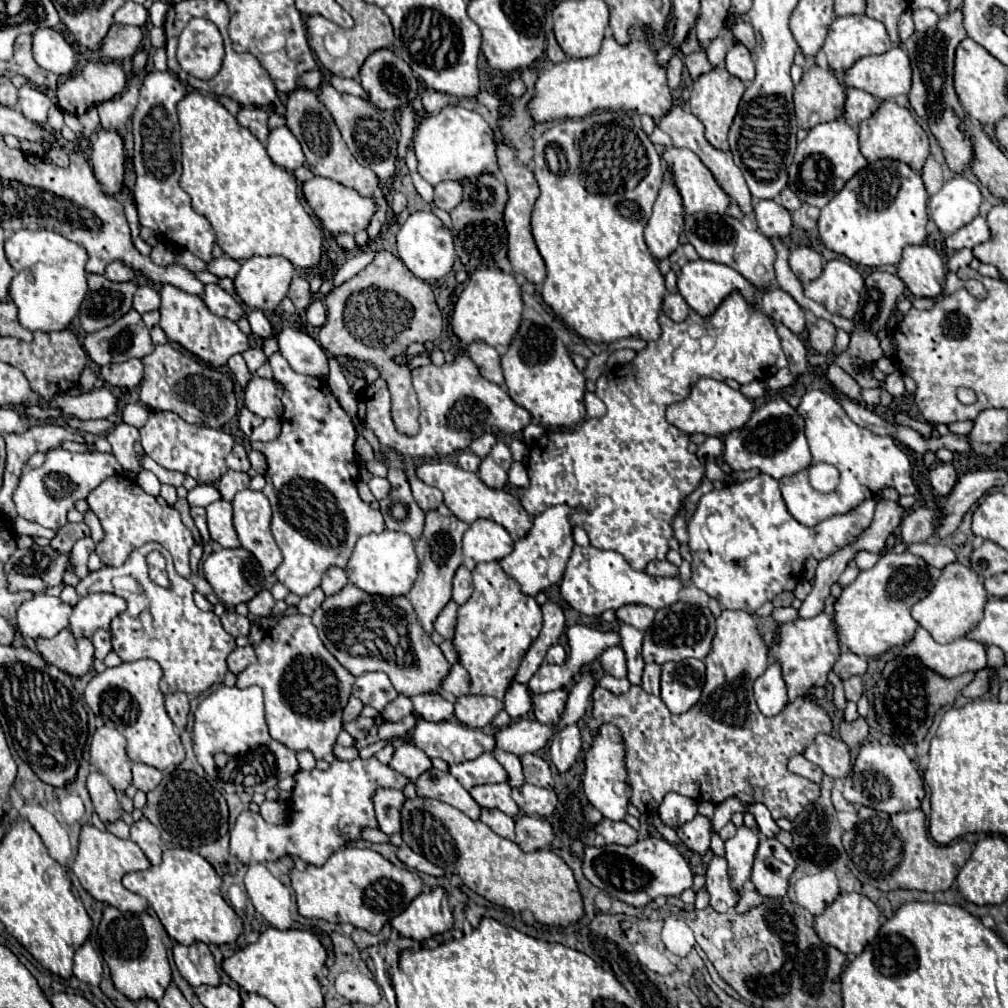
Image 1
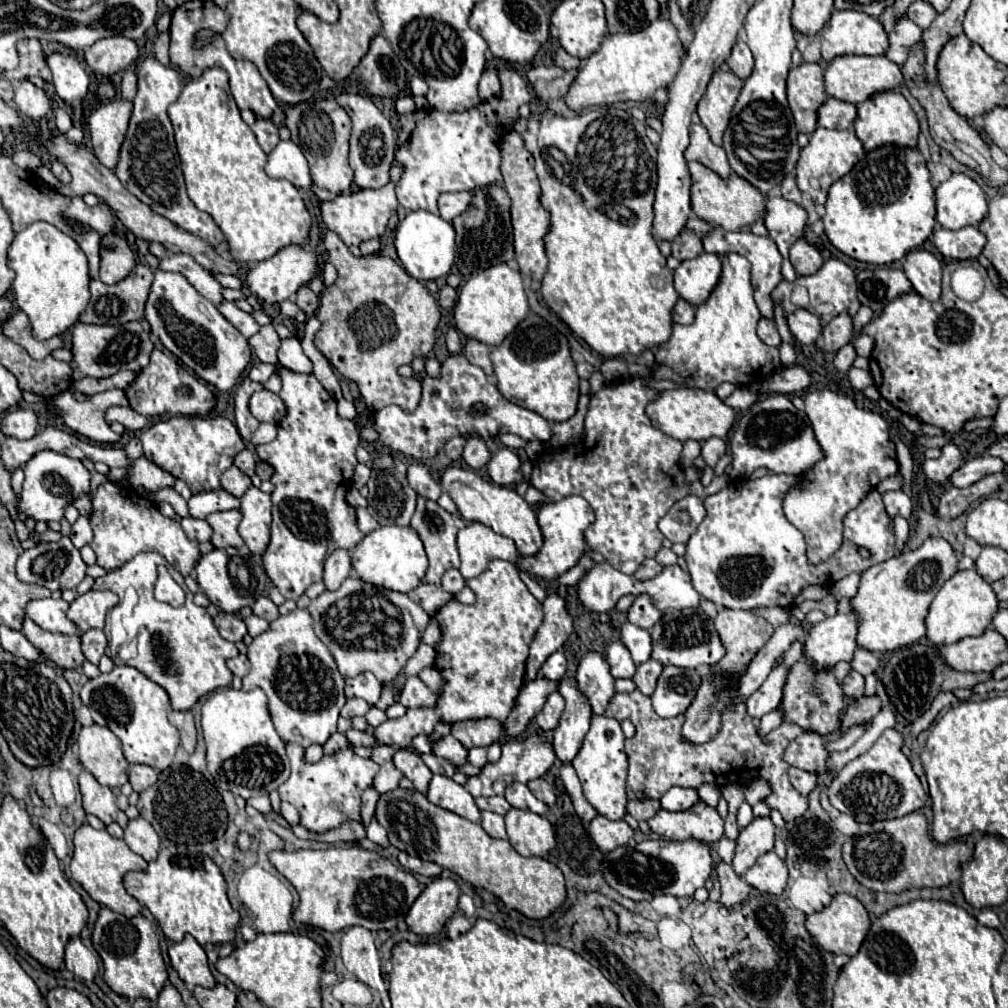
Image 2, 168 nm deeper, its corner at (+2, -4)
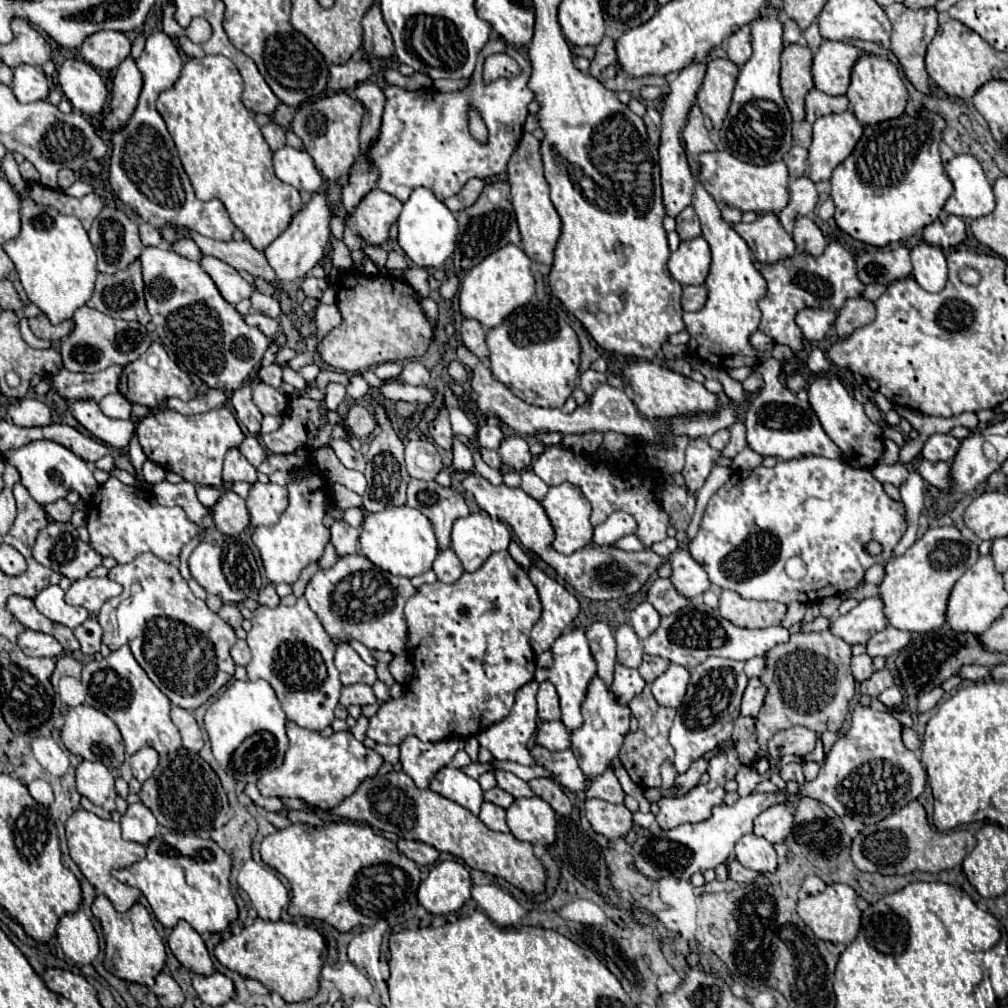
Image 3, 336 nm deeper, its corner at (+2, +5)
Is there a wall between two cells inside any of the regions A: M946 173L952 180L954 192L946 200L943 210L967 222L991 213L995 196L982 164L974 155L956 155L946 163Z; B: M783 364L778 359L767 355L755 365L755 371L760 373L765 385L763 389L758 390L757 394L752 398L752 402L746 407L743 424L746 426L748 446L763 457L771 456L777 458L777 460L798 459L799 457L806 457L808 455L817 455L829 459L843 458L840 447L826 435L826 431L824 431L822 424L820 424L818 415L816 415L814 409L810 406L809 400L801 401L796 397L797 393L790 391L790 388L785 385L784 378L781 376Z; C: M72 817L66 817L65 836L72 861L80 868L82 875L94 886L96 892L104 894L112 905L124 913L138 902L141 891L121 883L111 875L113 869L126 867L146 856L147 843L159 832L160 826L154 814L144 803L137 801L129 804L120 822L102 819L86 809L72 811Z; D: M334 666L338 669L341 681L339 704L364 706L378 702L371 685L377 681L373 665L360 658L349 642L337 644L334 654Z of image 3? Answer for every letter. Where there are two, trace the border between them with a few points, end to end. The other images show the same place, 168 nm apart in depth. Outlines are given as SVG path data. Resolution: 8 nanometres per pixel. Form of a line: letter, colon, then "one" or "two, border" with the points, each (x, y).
A: one
B: one
C: two, border (119, 822), (120, 834), (123, 838), (146, 846)
D: two, border (370, 686), (365, 682), (356, 682), (342, 687)

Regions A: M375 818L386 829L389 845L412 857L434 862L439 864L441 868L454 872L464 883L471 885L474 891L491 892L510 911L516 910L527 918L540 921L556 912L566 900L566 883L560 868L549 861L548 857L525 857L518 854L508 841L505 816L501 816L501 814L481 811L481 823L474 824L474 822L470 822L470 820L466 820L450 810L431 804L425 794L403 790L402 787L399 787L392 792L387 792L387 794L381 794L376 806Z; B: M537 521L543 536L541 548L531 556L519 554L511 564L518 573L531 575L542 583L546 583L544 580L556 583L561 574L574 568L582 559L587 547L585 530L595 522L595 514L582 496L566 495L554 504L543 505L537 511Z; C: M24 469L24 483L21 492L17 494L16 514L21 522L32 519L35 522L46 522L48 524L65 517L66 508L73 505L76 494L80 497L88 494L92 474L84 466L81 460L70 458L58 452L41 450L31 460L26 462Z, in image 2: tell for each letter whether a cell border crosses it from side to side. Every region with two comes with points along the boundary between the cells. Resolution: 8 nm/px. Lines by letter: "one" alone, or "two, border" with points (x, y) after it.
A: two, border (481, 823), (481, 827), (491, 837), (507, 841)
B: one
C: one

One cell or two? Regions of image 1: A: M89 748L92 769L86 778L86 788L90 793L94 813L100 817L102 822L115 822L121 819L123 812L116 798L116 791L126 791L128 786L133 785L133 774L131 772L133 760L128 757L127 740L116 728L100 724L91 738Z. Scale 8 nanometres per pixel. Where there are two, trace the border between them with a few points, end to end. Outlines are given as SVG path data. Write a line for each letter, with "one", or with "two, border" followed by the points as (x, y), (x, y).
A: two, border (92, 768), (96, 769), (115, 791)

